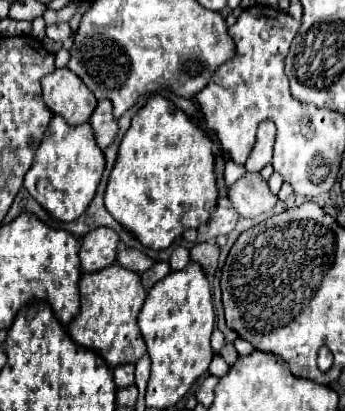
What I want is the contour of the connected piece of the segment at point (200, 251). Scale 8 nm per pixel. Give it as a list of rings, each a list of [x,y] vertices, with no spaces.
[[[208,242],[196,244],[190,250],[190,258],[202,266],[206,276],[212,276],[218,270],[218,256],[220,256],[220,248],[216,244],[208,244]]]

